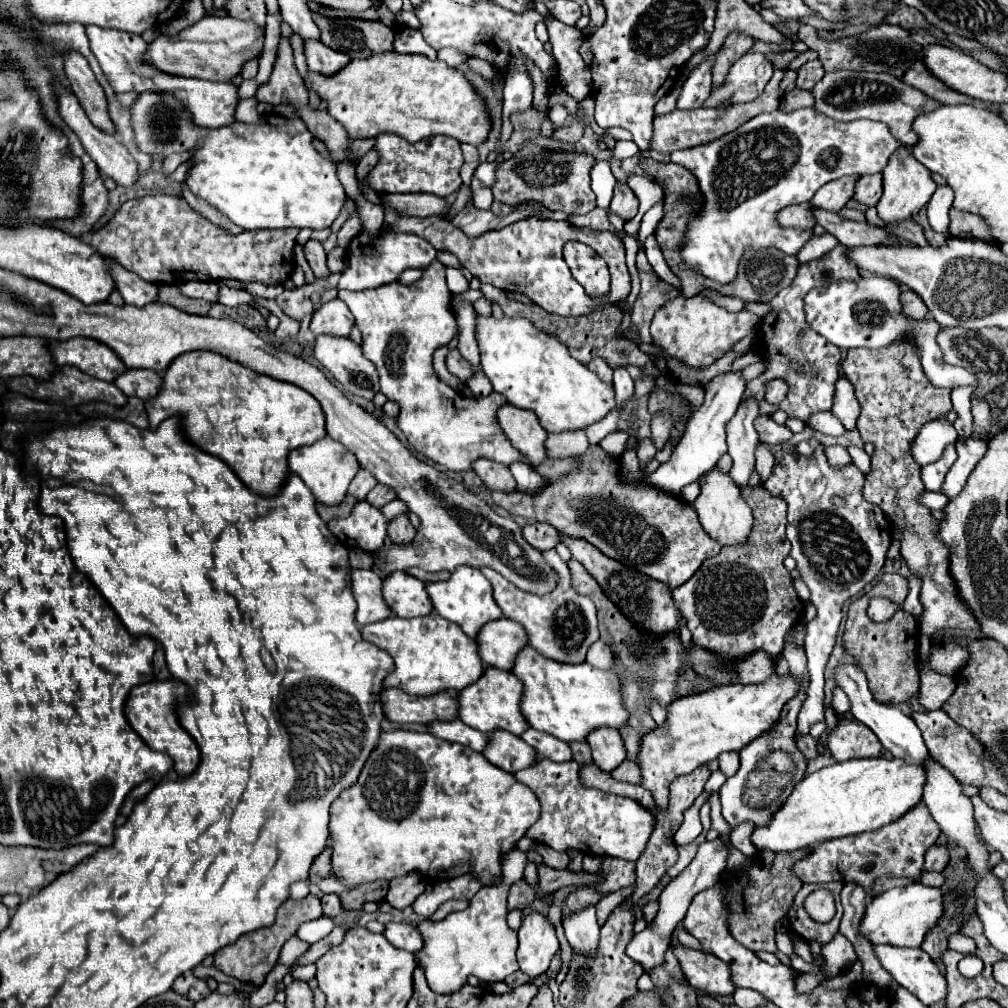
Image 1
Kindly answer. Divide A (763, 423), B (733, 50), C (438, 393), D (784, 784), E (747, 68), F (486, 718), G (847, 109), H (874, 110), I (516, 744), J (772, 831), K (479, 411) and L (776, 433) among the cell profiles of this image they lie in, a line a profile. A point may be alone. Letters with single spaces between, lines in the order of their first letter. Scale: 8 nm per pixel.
A L
B
C K
D
E
F
G H
I
J

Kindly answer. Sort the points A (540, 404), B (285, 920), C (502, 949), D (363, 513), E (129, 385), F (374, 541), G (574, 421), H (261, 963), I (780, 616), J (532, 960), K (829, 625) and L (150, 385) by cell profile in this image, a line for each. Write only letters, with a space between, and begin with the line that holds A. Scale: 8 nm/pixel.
A G
B H
C
D F
E L
I
J
K

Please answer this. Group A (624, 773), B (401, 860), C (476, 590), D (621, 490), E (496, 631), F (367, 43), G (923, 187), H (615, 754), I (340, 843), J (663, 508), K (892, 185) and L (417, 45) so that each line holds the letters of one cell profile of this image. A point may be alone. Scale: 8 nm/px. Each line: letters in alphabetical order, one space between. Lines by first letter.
A
B I
C
D J
E
F
G K
H
L

